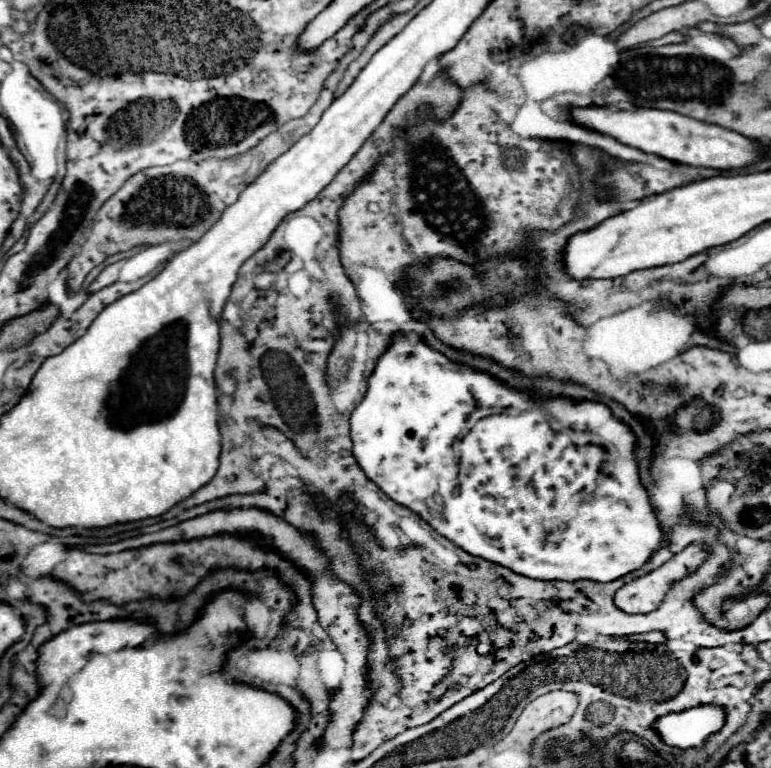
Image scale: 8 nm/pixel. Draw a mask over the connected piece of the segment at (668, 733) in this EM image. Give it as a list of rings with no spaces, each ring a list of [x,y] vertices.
[[[701,704],[657,718],[651,728],[667,746],[681,750],[701,750],[709,736],[725,726],[725,712],[719,704]]]

